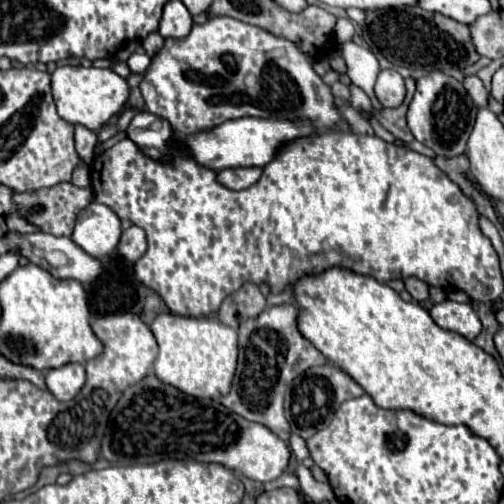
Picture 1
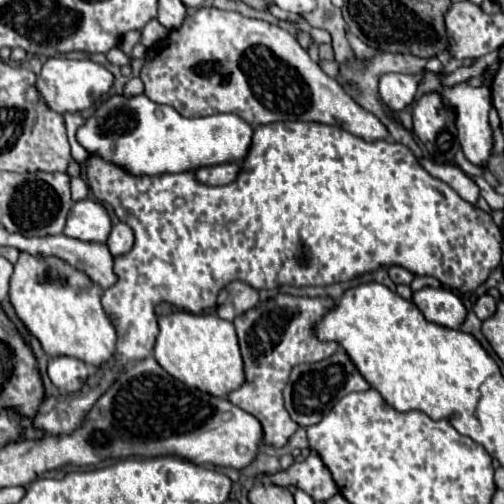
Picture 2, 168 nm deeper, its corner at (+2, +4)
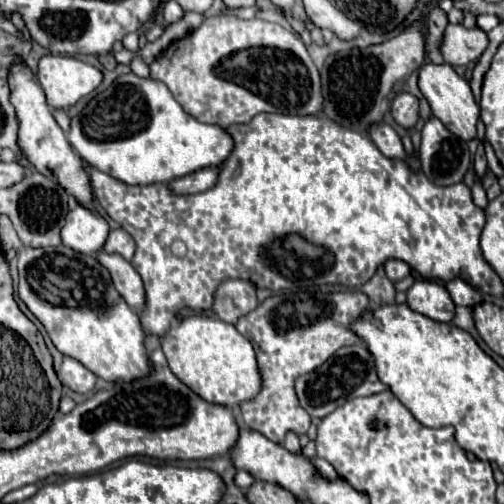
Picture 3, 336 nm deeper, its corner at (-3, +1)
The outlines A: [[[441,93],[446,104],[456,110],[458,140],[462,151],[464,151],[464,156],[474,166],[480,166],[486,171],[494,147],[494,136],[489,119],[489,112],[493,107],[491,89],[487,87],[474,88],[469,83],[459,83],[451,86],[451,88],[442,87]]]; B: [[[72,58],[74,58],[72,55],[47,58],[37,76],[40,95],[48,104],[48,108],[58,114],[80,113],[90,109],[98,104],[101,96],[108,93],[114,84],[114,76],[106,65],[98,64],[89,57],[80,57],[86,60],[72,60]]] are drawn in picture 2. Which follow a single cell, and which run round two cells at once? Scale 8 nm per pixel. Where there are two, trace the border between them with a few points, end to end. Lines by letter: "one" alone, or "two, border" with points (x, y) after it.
A: one
B: one

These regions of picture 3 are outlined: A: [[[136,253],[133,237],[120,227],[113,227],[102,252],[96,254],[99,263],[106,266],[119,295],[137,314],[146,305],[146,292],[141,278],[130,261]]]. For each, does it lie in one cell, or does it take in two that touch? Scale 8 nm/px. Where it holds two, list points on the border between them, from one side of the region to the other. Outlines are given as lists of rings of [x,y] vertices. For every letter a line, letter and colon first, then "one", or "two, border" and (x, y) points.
A: two, border (103, 250), (109, 253), (116, 252), (129, 261)

